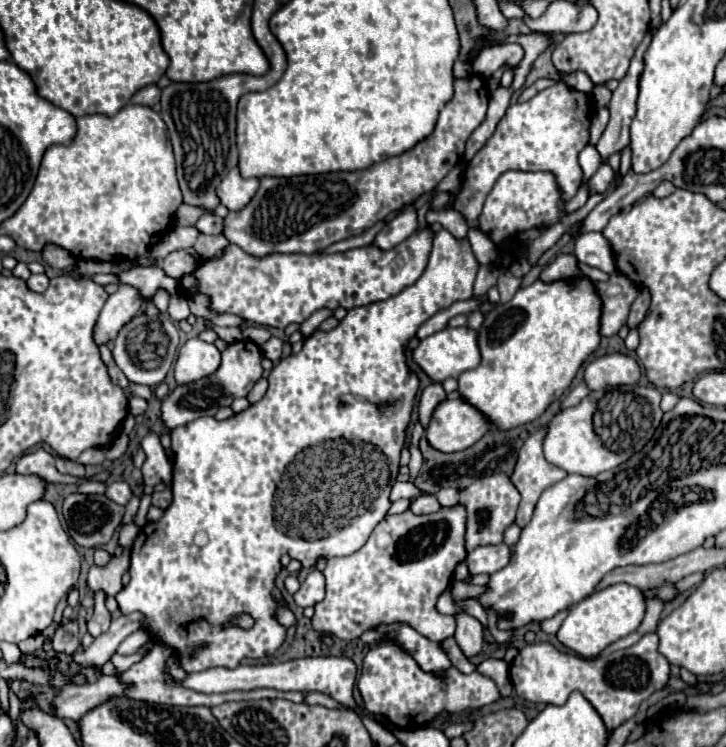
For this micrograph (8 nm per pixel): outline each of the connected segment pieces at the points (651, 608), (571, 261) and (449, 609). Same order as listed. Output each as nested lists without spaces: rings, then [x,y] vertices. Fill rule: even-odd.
[[[648,600],[648,602],[646,602],[646,616],[644,616],[644,622],[640,624],[640,628],[638,628],[636,632],[632,632],[626,640],[618,640],[618,642],[610,644],[608,648],[604,648],[604,652],[600,652],[596,658],[606,656],[606,654],[616,652],[616,650],[630,648],[630,646],[634,646],[634,644],[636,644],[644,634],[654,632],[654,630],[656,630],[656,624],[658,624],[658,620],[660,620],[662,610],[664,610],[664,600]]]
[[[558,254],[540,274],[540,280],[552,282],[560,278],[574,278],[580,276],[580,268],[576,264],[576,258],[572,254]]]
[[[446,588],[446,592],[438,598],[436,608],[438,608],[442,614],[452,614],[452,612],[456,612],[456,604],[452,604],[452,596],[450,596],[448,588]]]

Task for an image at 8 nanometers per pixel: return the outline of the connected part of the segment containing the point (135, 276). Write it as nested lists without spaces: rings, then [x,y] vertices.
[[[136,266],[128,272],[122,272],[120,280],[134,286],[144,300],[150,300],[160,288],[166,290],[170,296],[178,292],[178,280],[168,276],[160,266]]]

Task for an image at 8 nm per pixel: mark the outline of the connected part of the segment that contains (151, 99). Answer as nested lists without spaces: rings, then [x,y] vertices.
[[[146,86],[140,88],[140,92],[136,92],[130,100],[132,104],[144,104],[144,106],[154,106],[156,102],[160,102],[160,88],[158,86]]]

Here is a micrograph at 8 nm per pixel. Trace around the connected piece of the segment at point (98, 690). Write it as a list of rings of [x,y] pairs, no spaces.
[[[100,676],[92,684],[62,686],[52,700],[52,708],[58,718],[78,720],[100,702],[106,702],[108,698],[122,694],[124,694],[124,686],[120,680],[112,676]]]

